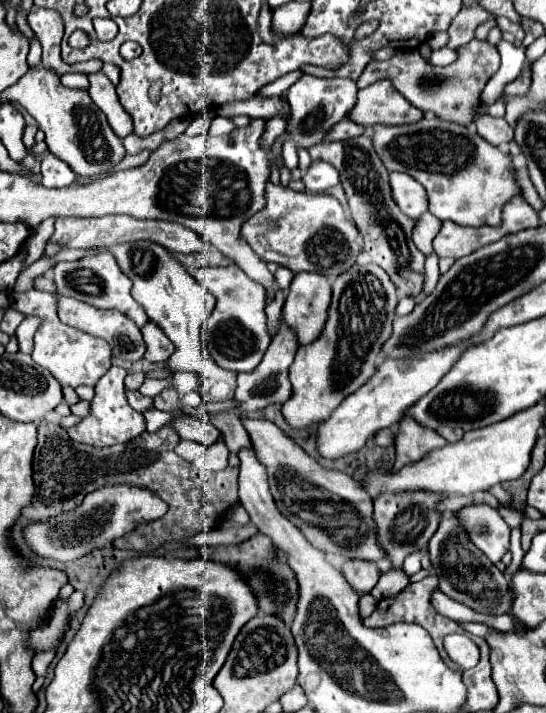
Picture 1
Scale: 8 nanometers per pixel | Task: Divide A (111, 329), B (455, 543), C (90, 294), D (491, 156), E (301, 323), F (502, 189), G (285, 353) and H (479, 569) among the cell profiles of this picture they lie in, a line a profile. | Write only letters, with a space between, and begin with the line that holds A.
A
B H
C
D F
E
G

